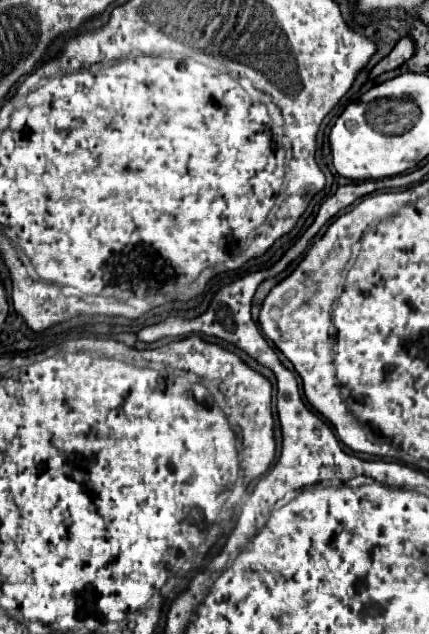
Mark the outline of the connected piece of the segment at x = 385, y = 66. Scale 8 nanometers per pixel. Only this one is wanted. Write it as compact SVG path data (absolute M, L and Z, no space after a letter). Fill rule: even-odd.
M405 36L405 38L401 38L401 40L393 46L393 50L391 50L379 64L375 64L375 68L369 72L369 76L375 78L375 76L379 76L379 74L383 74L383 72L387 72L387 70L397 68L397 66L401 66L409 56L413 56L413 40Z

